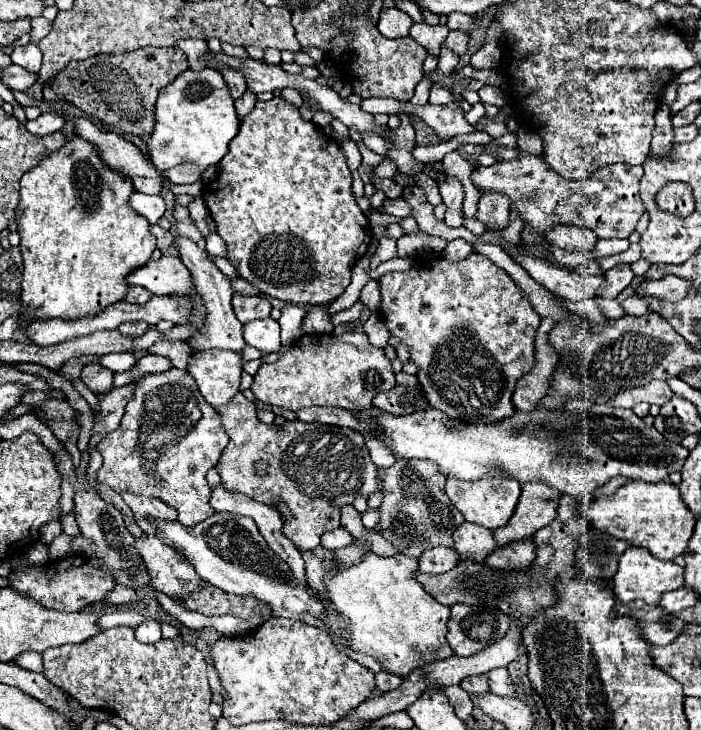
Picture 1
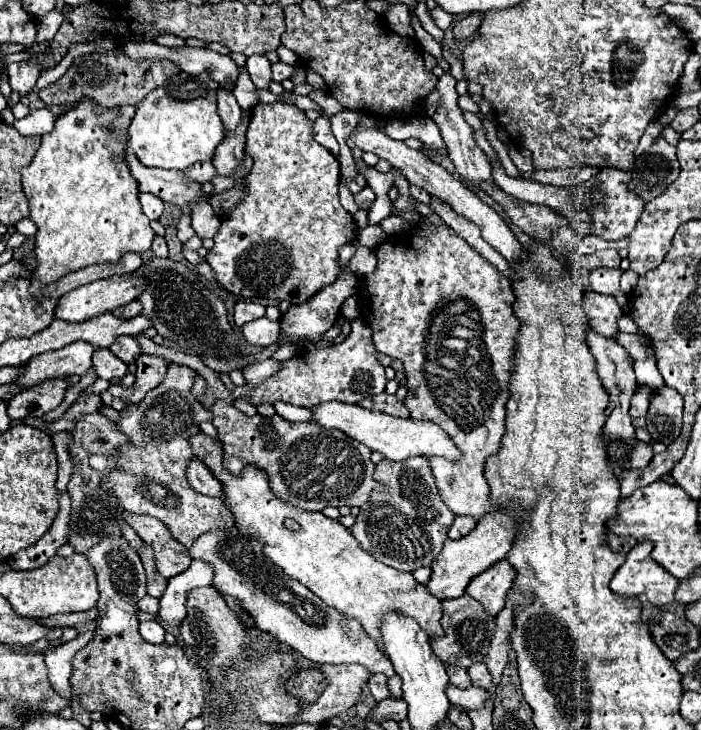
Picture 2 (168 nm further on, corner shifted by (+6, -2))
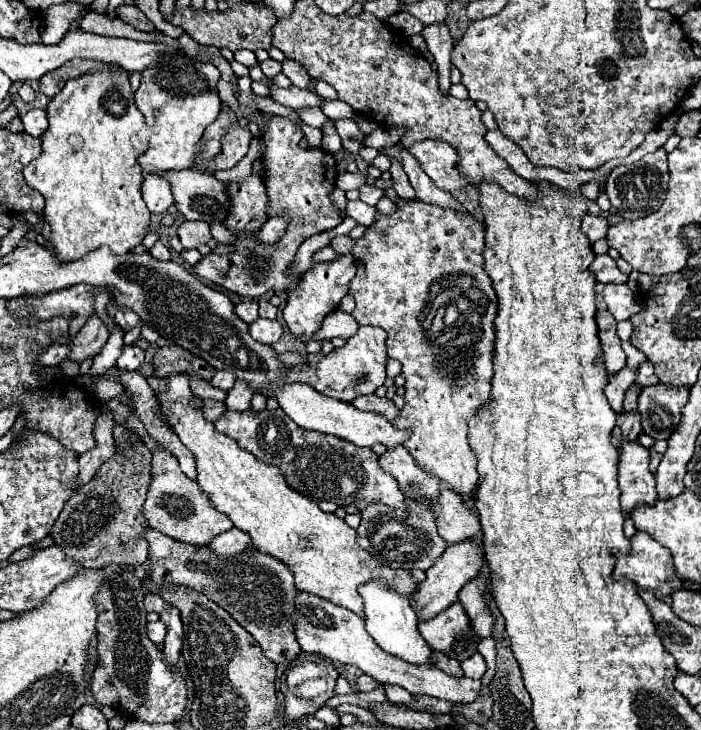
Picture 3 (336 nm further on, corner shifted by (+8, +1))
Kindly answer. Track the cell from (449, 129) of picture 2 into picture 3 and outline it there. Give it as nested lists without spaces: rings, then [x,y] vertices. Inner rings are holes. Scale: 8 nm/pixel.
[[[430,24],[422,30],[422,36],[428,44],[428,50],[434,56],[434,62],[438,64],[438,82],[440,90],[446,94],[450,88],[450,52],[454,48],[454,40],[450,36],[450,30],[446,24]]]

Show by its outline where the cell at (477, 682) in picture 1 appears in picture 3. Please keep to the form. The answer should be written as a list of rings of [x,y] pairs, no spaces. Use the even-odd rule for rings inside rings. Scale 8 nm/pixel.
[[[434,652],[434,654],[432,654],[432,664],[438,666],[442,672],[446,672],[446,674],[450,674],[450,676],[462,676],[460,662],[454,660],[454,658],[448,658],[446,654]]]

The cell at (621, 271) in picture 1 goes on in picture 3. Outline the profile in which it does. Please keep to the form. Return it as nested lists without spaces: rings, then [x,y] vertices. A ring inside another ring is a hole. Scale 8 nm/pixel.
[[[608,310],[598,312],[598,336],[600,336],[600,346],[602,346],[602,356],[598,356],[596,362],[604,364],[606,374],[614,376],[626,366],[626,354],[620,346],[620,338],[616,334],[616,320],[612,320],[612,314]]]

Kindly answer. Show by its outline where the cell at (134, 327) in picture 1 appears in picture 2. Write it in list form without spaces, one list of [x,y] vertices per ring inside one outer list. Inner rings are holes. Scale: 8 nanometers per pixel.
[[[122,335],[122,337],[116,337],[116,341],[110,345],[110,351],[124,363],[130,363],[134,359],[138,359],[140,355],[140,343],[136,337],[130,337],[130,335]]]

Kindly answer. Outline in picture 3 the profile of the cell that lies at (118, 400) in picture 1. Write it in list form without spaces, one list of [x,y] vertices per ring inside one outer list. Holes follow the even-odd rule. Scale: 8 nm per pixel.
[[[172,344],[166,348],[160,348],[154,356],[154,374],[158,378],[164,378],[172,372],[194,372],[204,380],[210,380],[216,372],[216,368],[212,368],[206,360],[194,356],[192,352],[188,352],[186,348]]]

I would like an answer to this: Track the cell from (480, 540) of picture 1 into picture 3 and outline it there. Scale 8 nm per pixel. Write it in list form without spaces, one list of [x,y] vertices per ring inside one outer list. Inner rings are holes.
[[[444,488],[438,494],[436,504],[432,504],[432,514],[436,516],[438,534],[448,544],[472,538],[480,530],[478,516],[470,514],[466,504],[454,490]]]

